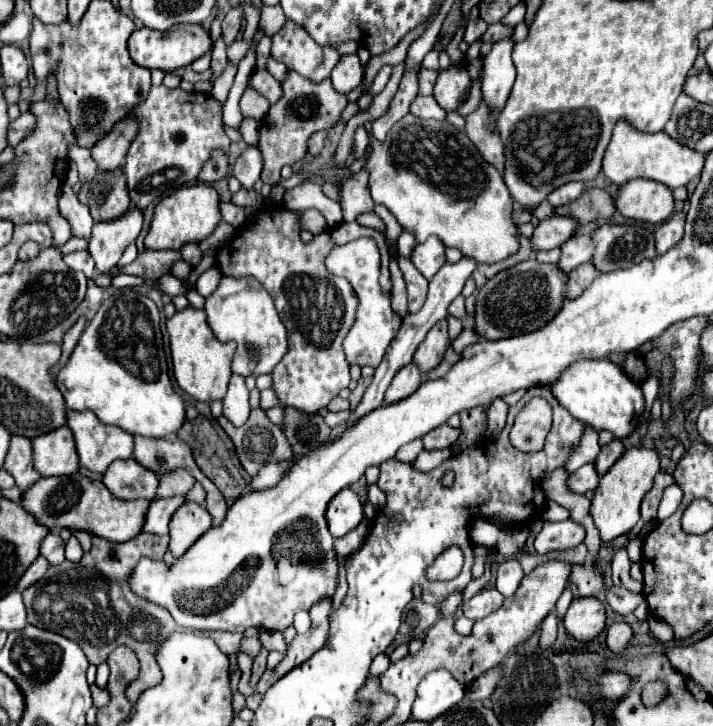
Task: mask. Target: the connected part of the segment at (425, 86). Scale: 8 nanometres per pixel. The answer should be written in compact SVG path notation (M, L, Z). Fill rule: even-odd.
M420 68L420 72L418 72L418 82L420 82L418 94L422 94L422 96L432 96L436 76L438 76L438 72L436 72L436 70L426 70L426 68Z

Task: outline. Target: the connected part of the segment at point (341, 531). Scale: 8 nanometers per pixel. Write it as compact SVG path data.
M342 488L330 500L330 504L326 508L326 522L328 522L330 534L334 538L344 536L352 528L356 528L362 518L364 518L362 502L360 502L358 494L354 490L350 490L350 488Z

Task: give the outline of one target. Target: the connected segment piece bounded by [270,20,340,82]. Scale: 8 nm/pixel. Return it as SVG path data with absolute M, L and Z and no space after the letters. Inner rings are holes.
M290 20L272 36L270 56L314 82L326 80L340 58L334 46L318 46L302 26Z

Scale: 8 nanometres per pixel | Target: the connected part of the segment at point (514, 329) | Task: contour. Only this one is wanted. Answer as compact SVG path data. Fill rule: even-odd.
M534 256L490 278L476 294L476 330L486 340L520 336L550 322L566 300L566 272L556 264L542 264Z

